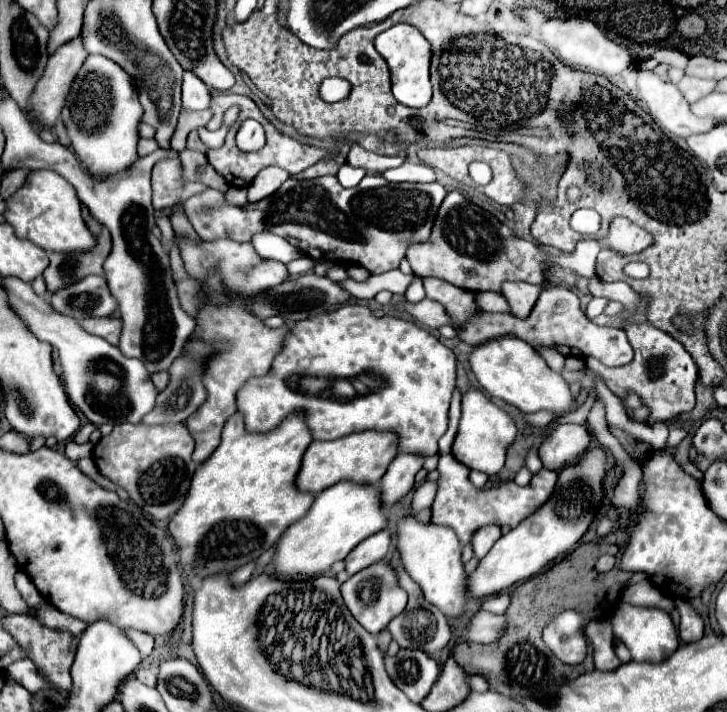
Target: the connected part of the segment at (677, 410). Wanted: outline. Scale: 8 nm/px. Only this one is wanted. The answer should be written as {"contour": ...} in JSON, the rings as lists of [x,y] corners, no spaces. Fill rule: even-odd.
{"contour":[[[625,324],[623,330],[627,332],[629,344],[635,350],[635,358],[633,362],[629,362],[627,366],[619,366],[619,368],[609,368],[603,366],[599,360],[587,358],[587,366],[601,376],[601,380],[607,384],[607,388],[623,398],[627,392],[633,392],[641,398],[641,402],[645,402],[645,406],[649,408],[649,418],[647,424],[655,424],[655,422],[667,422],[673,420],[675,416],[683,414],[683,412],[691,412],[695,408],[695,382],[697,382],[697,364],[693,362],[691,354],[683,348],[681,342],[677,342],[675,338],[671,338],[667,332],[651,326],[651,324]],[[667,354],[669,358],[661,362],[661,356]]]}

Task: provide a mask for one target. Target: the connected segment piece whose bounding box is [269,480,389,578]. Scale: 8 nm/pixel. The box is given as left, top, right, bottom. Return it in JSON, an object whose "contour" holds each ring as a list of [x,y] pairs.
{"contour":[[[349,480],[337,482],[335,486],[323,490],[321,494],[317,494],[311,510],[299,522],[291,524],[285,530],[285,534],[277,542],[277,554],[275,554],[275,558],[273,558],[269,568],[273,568],[271,572],[275,576],[279,576],[279,578],[297,578],[297,576],[313,578],[313,576],[325,574],[325,572],[329,572],[329,568],[337,560],[347,558],[347,554],[359,542],[369,538],[371,534],[383,530],[387,526],[387,522],[389,522],[389,518],[387,518],[387,514],[383,510],[383,502],[381,502],[381,496],[379,496],[379,486],[375,486],[375,484],[359,484],[359,482],[349,482]]]}

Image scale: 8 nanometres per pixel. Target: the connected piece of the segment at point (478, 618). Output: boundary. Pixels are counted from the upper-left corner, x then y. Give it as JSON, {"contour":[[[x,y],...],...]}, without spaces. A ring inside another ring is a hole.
{"contour":[[[477,612],[469,620],[469,640],[479,644],[491,644],[501,638],[505,632],[505,616],[489,614],[489,612]]]}

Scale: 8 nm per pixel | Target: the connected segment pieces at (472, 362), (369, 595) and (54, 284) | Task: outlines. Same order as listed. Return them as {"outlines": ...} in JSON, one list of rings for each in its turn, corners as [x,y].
{"outlines":[[[[501,336],[489,342],[477,344],[469,354],[469,366],[477,382],[491,396],[519,408],[525,414],[533,414],[539,410],[553,410],[555,414],[565,414],[575,408],[575,398],[571,396],[571,390],[565,378],[553,372],[527,342],[515,336]]],[[[377,562],[365,570],[361,570],[359,574],[351,576],[347,582],[343,582],[341,586],[341,594],[343,600],[349,608],[349,612],[353,614],[353,618],[369,632],[369,634],[379,634],[381,630],[387,628],[387,624],[405,610],[407,606],[407,594],[405,590],[397,584],[397,574],[393,572],[393,568],[387,562]]],[[[85,204],[81,212],[91,232],[97,234],[99,244],[85,254],[51,254],[49,266],[43,272],[43,278],[47,282],[47,292],[55,292],[63,286],[71,286],[89,274],[103,274],[103,260],[109,256],[111,250],[111,234],[105,232],[105,226],[101,226],[89,214]]]]}

